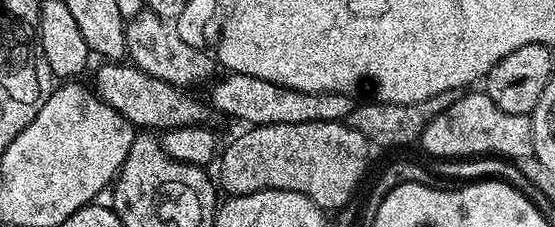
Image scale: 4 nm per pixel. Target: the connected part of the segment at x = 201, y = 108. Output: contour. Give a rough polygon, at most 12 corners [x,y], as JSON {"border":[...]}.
{"border":[[108,60],[94,92],[131,126],[211,123],[207,101]]}

